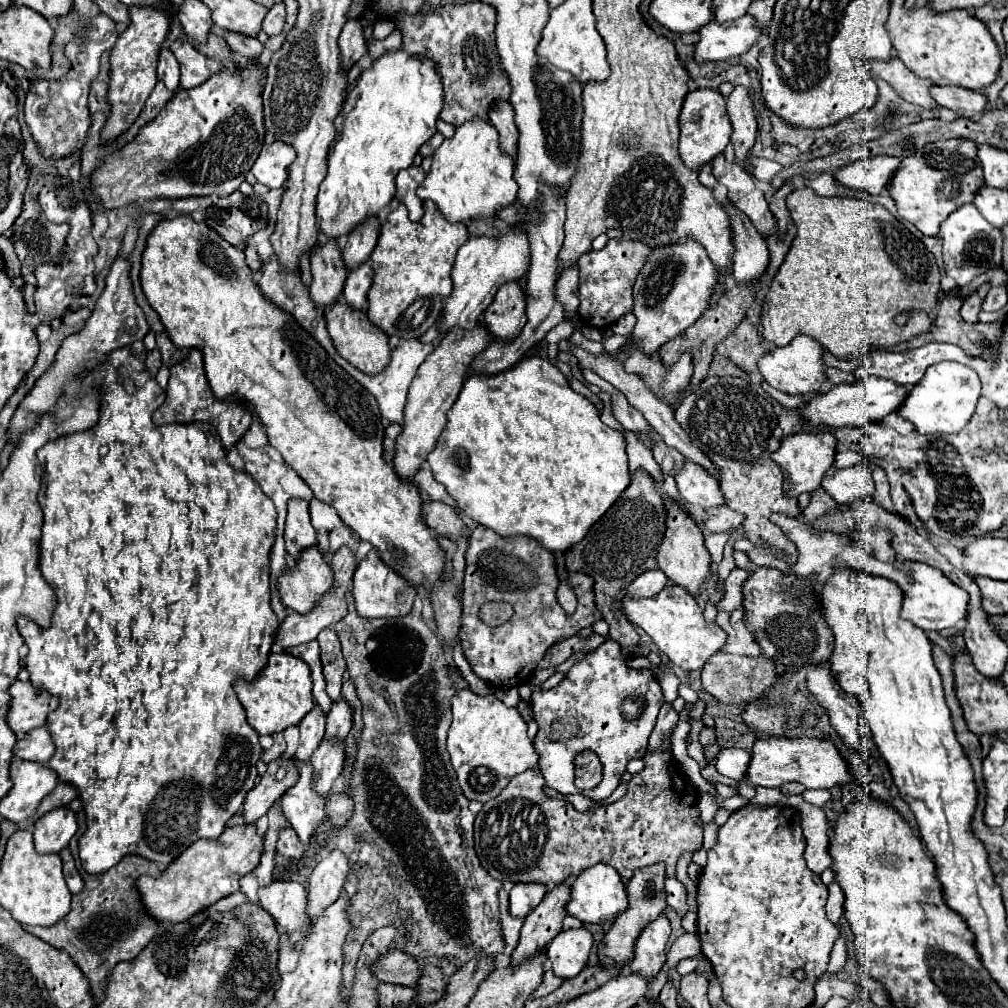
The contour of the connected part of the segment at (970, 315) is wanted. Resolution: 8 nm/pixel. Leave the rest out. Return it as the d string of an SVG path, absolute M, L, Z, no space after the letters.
M982 285L976 293L972 293L968 299L964 299L962 303L962 309L960 309L960 315L964 317L964 321L970 321L970 323L976 323L978 321L978 313L980 313L980 305L982 305L982 299L986 297L990 285Z

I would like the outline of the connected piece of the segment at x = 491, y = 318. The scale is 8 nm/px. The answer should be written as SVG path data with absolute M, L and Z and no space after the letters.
M516 281L502 285L484 313L484 325L494 339L512 341L526 325L526 295Z

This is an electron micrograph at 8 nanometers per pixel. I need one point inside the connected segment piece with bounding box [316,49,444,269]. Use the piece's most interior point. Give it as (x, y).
(393, 108)

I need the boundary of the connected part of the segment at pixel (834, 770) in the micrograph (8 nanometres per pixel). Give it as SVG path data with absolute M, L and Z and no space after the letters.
M766 737L756 739L754 743L746 779L748 783L762 787L780 787L782 783L796 781L802 783L806 789L832 789L836 785L850 783L854 777L832 741L816 737Z

